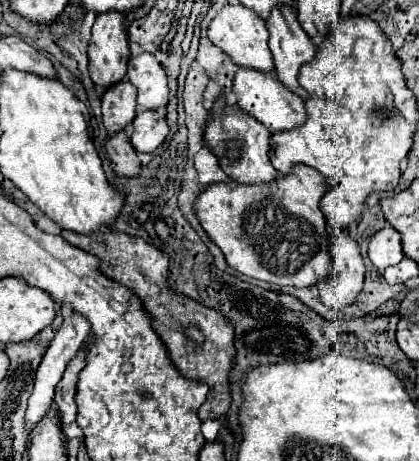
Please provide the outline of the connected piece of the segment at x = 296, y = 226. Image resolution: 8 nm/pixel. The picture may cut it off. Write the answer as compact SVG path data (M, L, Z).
M294 166L294 172L288 176L278 176L278 180L260 186L242 186L232 182L232 188L226 182L216 182L208 186L196 198L196 214L212 238L212 242L222 250L226 264L240 274L250 278L278 284L278 286L294 286L294 288L308 288L318 284L322 278L328 276L330 270L330 228L320 212L320 198L326 192L324 178L308 166Z

